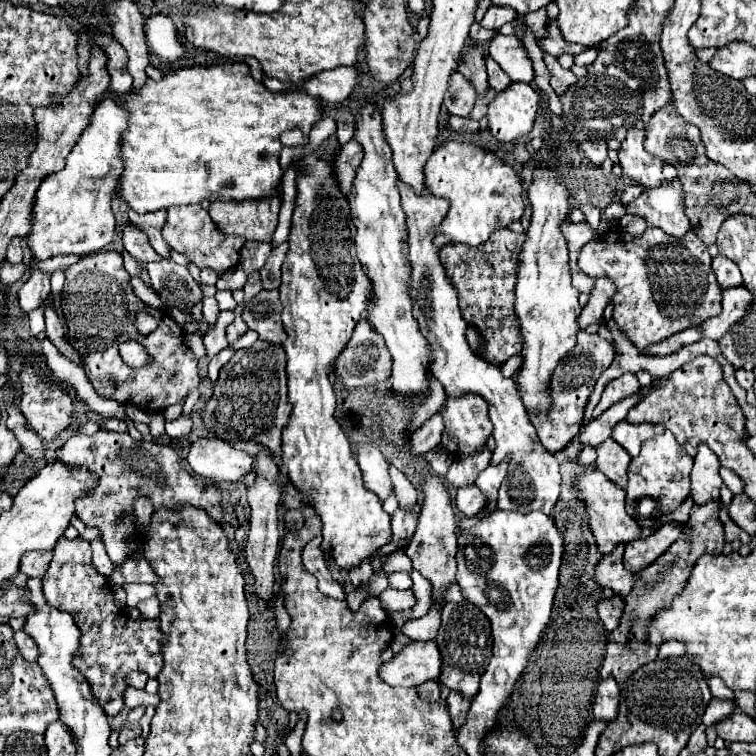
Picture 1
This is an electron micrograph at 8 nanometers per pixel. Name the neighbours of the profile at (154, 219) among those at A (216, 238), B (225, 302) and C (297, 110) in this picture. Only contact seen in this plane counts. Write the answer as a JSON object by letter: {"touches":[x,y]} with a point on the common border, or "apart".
{"A":{"touches":[162,231]},"B":"apart","C":{"touches":[146,212]}}

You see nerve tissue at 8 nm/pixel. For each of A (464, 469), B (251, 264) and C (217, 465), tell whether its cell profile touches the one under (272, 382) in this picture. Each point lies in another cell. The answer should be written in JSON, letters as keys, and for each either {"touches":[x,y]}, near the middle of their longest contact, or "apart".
{"A":"apart","B":"apart","C":{"touches":[221,438]}}

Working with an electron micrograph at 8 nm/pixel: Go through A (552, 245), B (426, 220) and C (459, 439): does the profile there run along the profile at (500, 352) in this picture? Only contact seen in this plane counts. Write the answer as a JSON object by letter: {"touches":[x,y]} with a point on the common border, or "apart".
{"A":{"touches":[515,295]},"B":{"touches":[453,285]},"C":"apart"}

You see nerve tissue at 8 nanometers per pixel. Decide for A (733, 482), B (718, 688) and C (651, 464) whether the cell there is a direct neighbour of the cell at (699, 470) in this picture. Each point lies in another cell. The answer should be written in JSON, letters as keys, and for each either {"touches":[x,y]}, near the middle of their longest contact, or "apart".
{"A":{"touches":[720,475]},"B":"apart","C":{"touches":[689,477]}}

